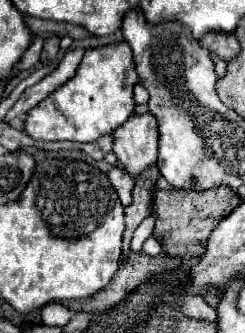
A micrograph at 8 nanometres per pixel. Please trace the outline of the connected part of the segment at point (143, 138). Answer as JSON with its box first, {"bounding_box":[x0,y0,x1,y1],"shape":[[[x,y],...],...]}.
{"bounding_box":[114,112,156,180],"shape":[[[150,112],[142,116],[130,116],[124,126],[116,128],[114,132],[114,154],[118,158],[118,166],[122,166],[134,180],[138,180],[148,168],[156,166],[156,118]]]}

